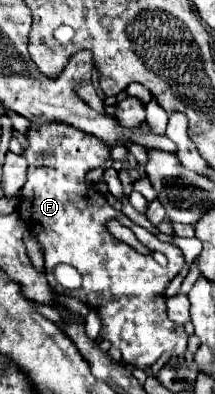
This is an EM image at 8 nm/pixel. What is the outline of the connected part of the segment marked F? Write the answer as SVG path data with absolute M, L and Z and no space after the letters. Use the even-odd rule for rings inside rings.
M31 122L29 130L23 134L27 140L27 148L23 148L23 156L29 162L27 168L27 182L25 186L19 190L19 218L27 224L29 232L35 236L35 240L39 242L41 250L43 250L43 258L45 258L45 276L49 286L55 292L63 292L69 294L81 302L85 302L91 310L97 312L103 328L101 328L101 338L107 340L113 348L121 350L123 362L137 366L139 370L153 366L163 354L171 354L175 358L183 358L185 350L187 350L187 332L181 324L171 322L167 318L167 306L165 306L165 290L167 284L179 274L181 266L185 264L183 252L181 248L159 240L153 232L145 230L143 226L135 224L131 218L127 218L123 212L115 210L101 192L95 190L95 186L87 180L87 172L93 168L103 166L109 160L109 152L111 148L99 140L93 134L87 134L83 130L77 130L71 124L65 122L43 122L43 124L35 124ZM117 220L123 226L127 226L137 240L151 252L163 252L169 260L167 266L159 266L151 254L139 254L135 248L131 248L129 244L117 240L109 230L107 230L107 222ZM57 264L71 264L83 278L81 288L77 290L63 290L61 284L55 280L53 276L53 268Z

